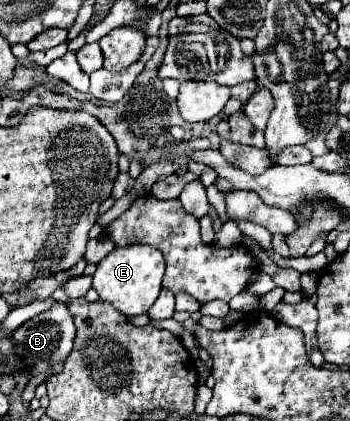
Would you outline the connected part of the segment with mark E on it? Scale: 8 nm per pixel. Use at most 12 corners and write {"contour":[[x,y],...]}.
{"contour":[[145,244],[115,248],[93,288],[125,316],[159,296],[165,260]]}

